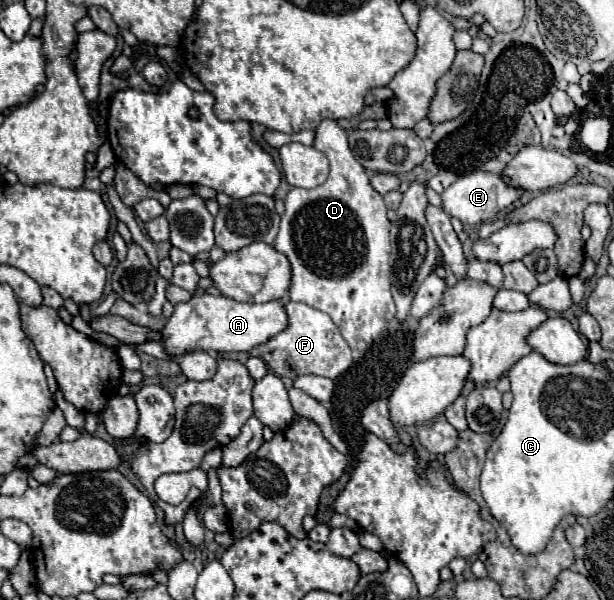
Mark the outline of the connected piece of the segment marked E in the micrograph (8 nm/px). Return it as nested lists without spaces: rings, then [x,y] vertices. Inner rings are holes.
[[[474,171],[474,173],[458,177],[458,181],[452,183],[448,189],[444,189],[440,193],[440,197],[442,197],[442,207],[450,217],[460,219],[462,223],[476,225],[476,223],[494,219],[502,209],[506,209],[510,203],[514,203],[522,193],[524,193],[522,189],[514,189],[514,187],[506,185],[500,175]]]

